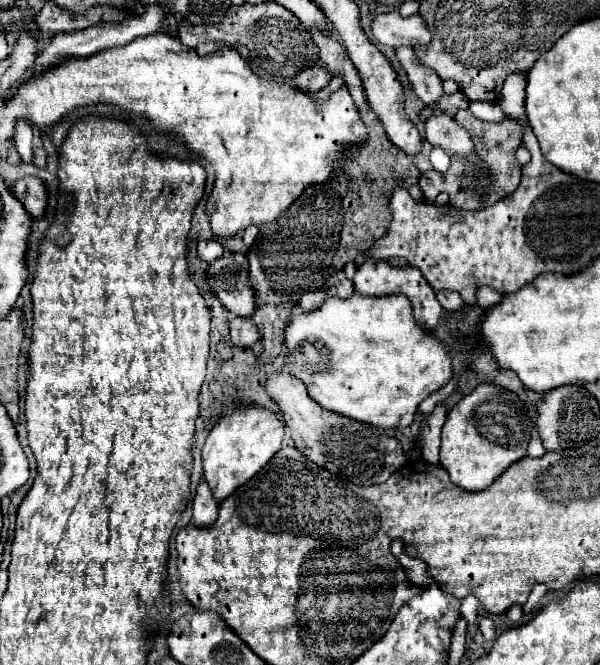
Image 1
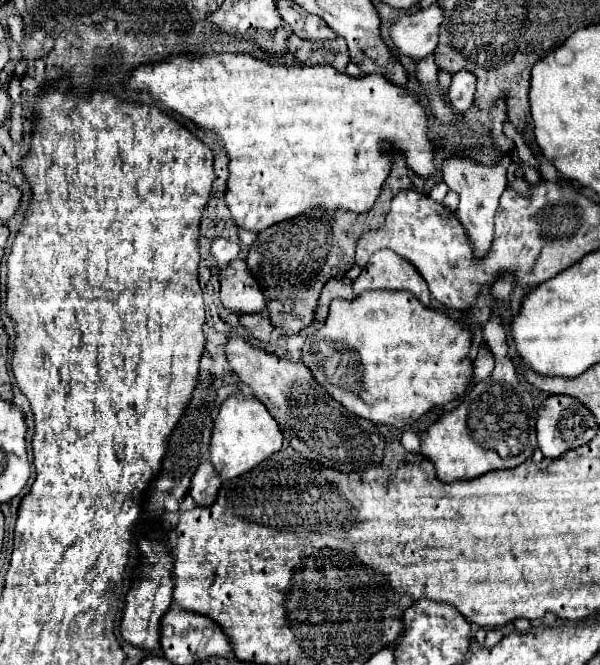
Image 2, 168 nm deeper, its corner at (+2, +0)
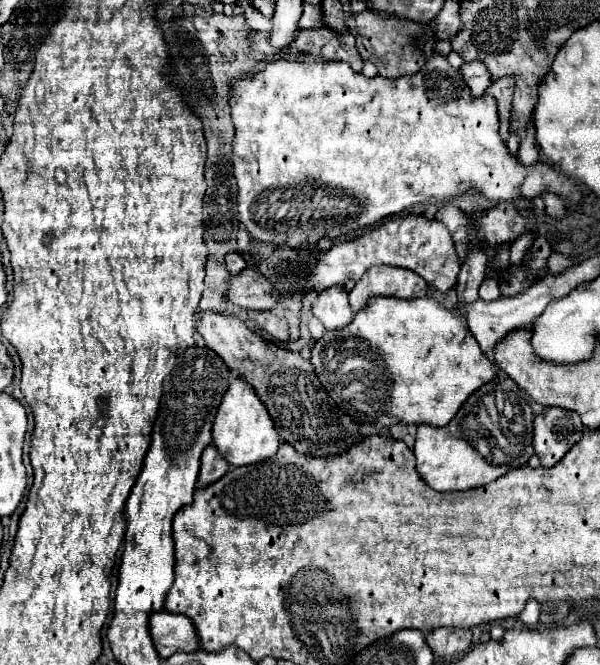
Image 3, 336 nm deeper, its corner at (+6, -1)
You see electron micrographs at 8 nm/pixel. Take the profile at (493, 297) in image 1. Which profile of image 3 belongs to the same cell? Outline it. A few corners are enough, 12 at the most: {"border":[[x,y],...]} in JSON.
{"border":[[523,235],[510,248],[511,265],[521,264],[531,245],[530,235]]}

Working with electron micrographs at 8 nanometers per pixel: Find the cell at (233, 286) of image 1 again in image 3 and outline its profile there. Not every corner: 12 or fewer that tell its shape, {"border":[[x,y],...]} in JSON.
{"border":[[247,266],[231,276],[227,298],[245,310],[271,310],[279,292]]}

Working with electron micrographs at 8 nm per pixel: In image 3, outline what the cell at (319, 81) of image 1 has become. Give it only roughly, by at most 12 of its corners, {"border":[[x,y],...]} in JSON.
{"border":[[327,26],[301,30],[295,48],[321,60],[343,60],[361,72],[349,32]]}

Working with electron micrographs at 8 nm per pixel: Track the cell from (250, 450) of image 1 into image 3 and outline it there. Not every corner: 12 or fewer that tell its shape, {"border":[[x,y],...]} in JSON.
{"border":[[233,382],[213,422],[231,468],[275,456],[279,436],[247,382]]}

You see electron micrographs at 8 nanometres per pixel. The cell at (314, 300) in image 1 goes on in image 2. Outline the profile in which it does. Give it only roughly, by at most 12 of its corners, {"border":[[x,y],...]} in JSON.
{"border":[[347,277],[329,281],[319,297],[315,321],[323,323],[333,299],[353,301]]}

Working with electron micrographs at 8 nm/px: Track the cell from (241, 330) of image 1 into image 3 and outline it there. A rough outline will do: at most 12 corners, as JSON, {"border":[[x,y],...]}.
{"border":[[257,312],[259,328],[273,340],[289,338],[287,322],[273,312]]}

